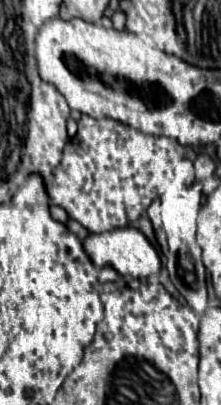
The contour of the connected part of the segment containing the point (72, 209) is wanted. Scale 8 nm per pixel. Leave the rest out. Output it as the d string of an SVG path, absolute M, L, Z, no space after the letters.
M88 115L80 117L78 131L70 139L70 143L78 145L78 147L68 147L68 145L64 147L62 161L54 169L52 183L48 187L48 195L50 195L50 203L62 207L68 213L68 217L76 219L90 233L112 231L112 229L126 227L126 225L138 221L140 215L146 211L146 207L152 203L152 195L148 195L148 199L144 197L146 183L150 181L152 175L164 175L166 167L176 163L176 159L178 159L172 139L146 135L136 129L130 129L128 125L124 125L120 121L94 119Z

